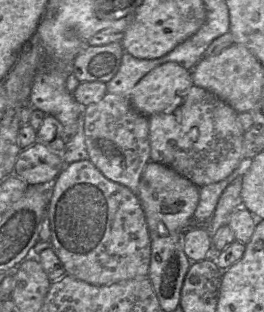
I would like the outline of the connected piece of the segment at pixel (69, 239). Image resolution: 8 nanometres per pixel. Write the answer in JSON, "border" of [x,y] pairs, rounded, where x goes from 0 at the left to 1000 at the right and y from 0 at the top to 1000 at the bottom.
{"border":[[[337,510],[246,526],[197,583],[182,696],[193,795],[254,881],[360,917],[561,885],[572,769],[523,628],[405,574]]]}

